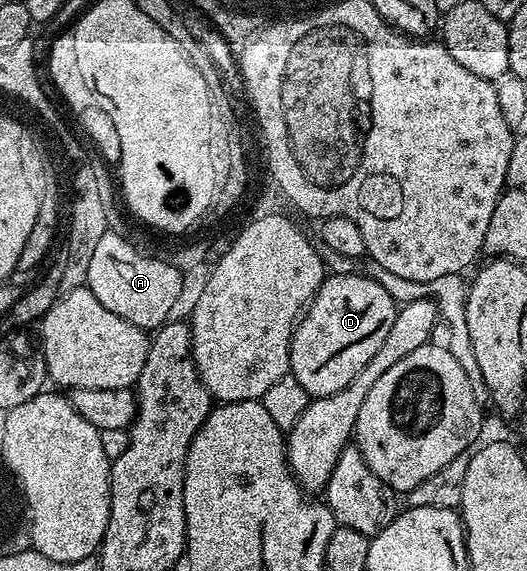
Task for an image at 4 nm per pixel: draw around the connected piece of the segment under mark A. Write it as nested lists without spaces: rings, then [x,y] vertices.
[[[106,231],[103,239],[99,239],[95,252],[91,254],[85,285],[95,295],[95,299],[99,299],[99,303],[103,303],[107,311],[115,311],[119,319],[127,319],[127,323],[135,323],[135,327],[146,331],[156,331],[170,320],[172,313],[169,312],[176,307],[177,300],[181,297],[183,273],[160,256],[148,257],[147,254],[140,253],[127,238],[120,237],[119,234],[113,232]]]

